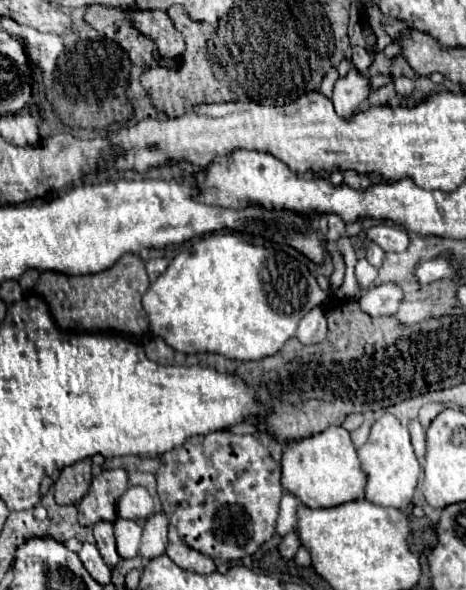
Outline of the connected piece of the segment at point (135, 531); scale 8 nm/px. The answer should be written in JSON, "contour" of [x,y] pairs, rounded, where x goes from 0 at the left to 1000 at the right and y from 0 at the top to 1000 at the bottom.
{"contour":[[[249,880],[245,883],[245,907],[249,907],[249,927],[258,944],[292,944],[296,927],[300,927],[300,907],[305,893],[292,883],[275,880]]]}

